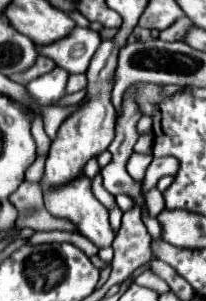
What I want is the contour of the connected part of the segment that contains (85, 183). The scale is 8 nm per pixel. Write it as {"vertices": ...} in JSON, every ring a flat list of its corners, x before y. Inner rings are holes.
{"vertices":[[82,175,76,181,72,181,70,185,62,185,58,189,48,189,44,193,44,201,46,201,46,209,54,215,54,217,66,217,68,221,72,221,78,229,80,235,84,235,86,239,90,239,98,249,110,247,114,241,114,229,110,227,108,221,108,209,92,195,90,189,90,181]]}

